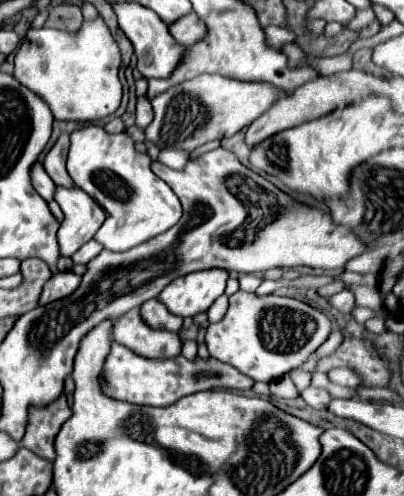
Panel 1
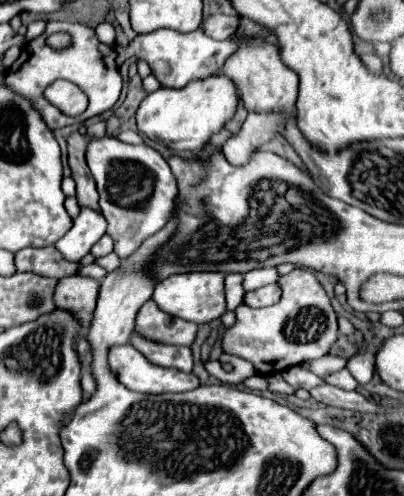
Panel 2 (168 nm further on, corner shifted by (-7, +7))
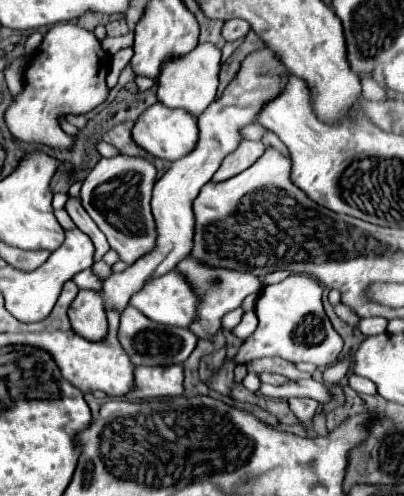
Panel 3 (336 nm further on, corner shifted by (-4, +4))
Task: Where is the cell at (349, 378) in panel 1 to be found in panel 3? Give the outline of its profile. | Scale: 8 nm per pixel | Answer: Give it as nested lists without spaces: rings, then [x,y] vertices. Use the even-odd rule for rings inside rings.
[[[349,375],[349,387],[357,393],[365,393],[365,395],[375,395],[375,385],[363,377],[357,377],[357,375]]]

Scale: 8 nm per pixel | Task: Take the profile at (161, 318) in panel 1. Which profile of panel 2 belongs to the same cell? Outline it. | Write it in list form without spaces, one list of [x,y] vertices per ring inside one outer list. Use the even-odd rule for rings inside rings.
[[[154,300],[142,304],[136,316],[136,332],[144,338],[164,342],[164,344],[178,344],[190,346],[196,338],[196,324],[188,320],[180,320],[162,312]]]

